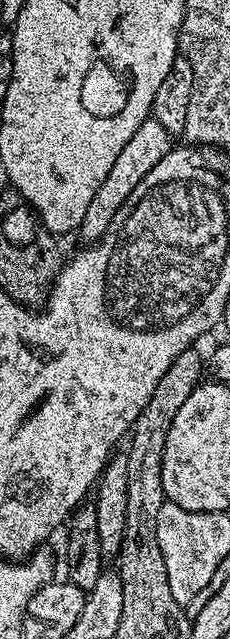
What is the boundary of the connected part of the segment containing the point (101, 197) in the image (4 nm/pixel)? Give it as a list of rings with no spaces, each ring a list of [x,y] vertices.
[[[153,119],[143,121],[141,127],[137,127],[137,131],[133,131],[133,139],[129,139],[129,143],[125,143],[121,155],[117,157],[117,163],[113,165],[109,175],[97,189],[93,203],[89,203],[89,211],[85,213],[81,233],[91,237],[90,239],[103,237],[105,231],[111,228],[113,219],[119,210],[126,204],[133,187],[137,187],[137,183],[141,183],[141,179],[145,179],[145,175],[149,175],[149,171],[153,171],[153,167],[157,167],[157,163],[161,163],[161,159],[165,159],[165,155],[171,152],[172,148],[173,138],[165,131],[165,127],[161,127],[161,123],[157,123]]]

